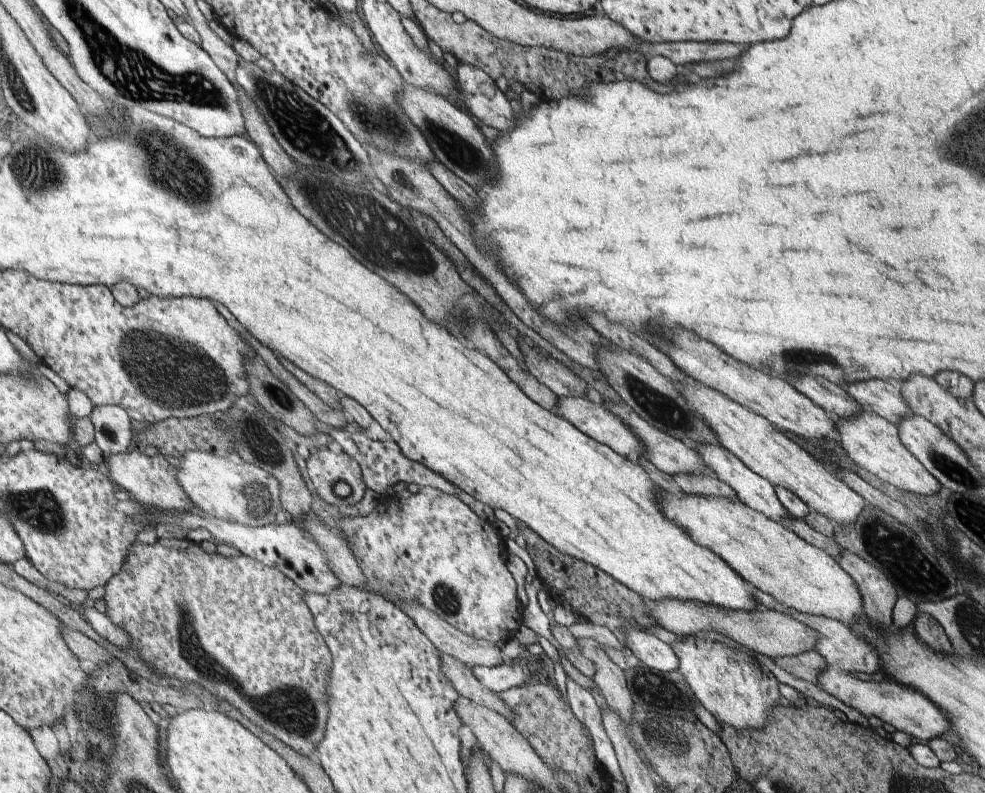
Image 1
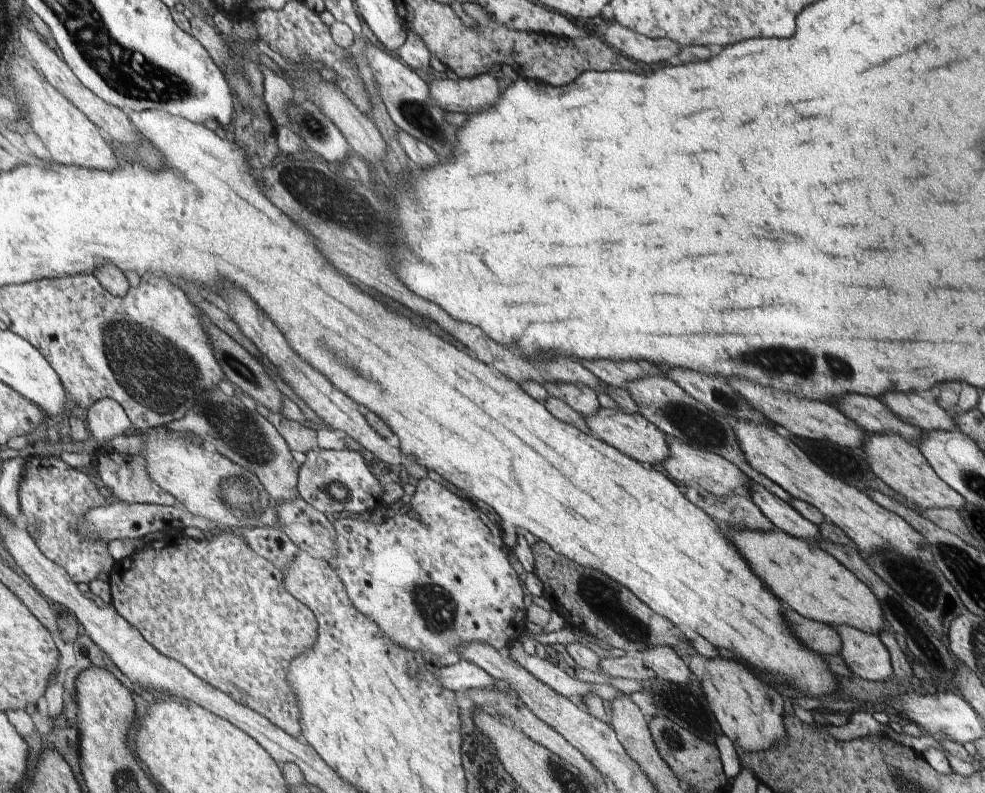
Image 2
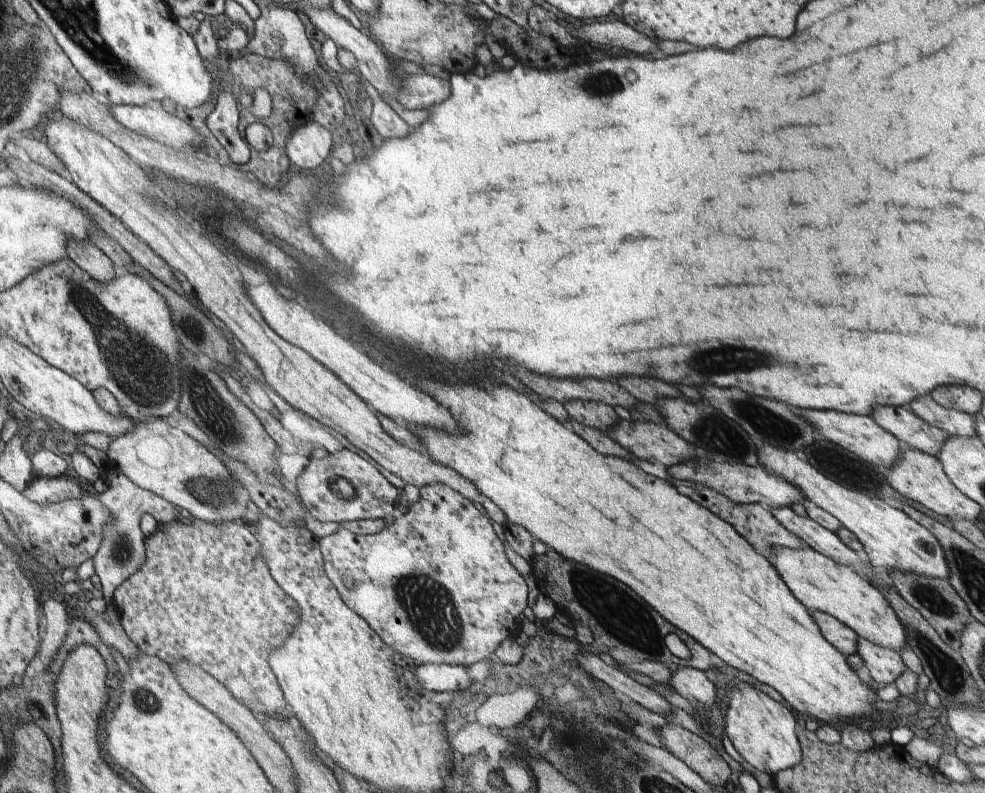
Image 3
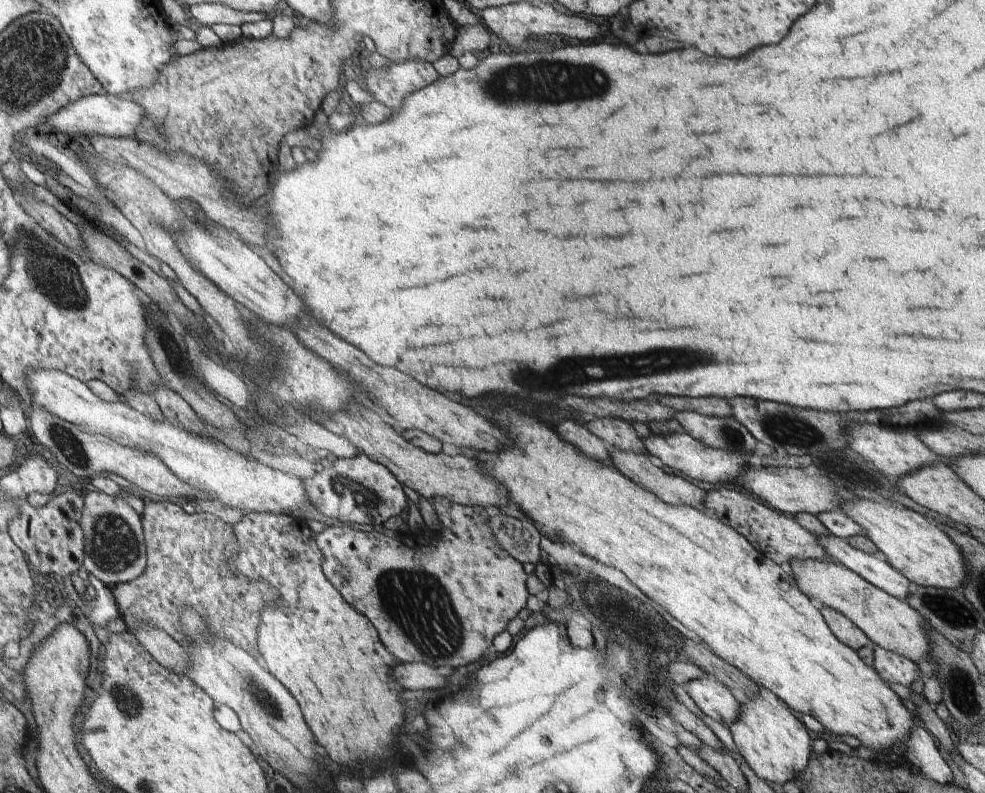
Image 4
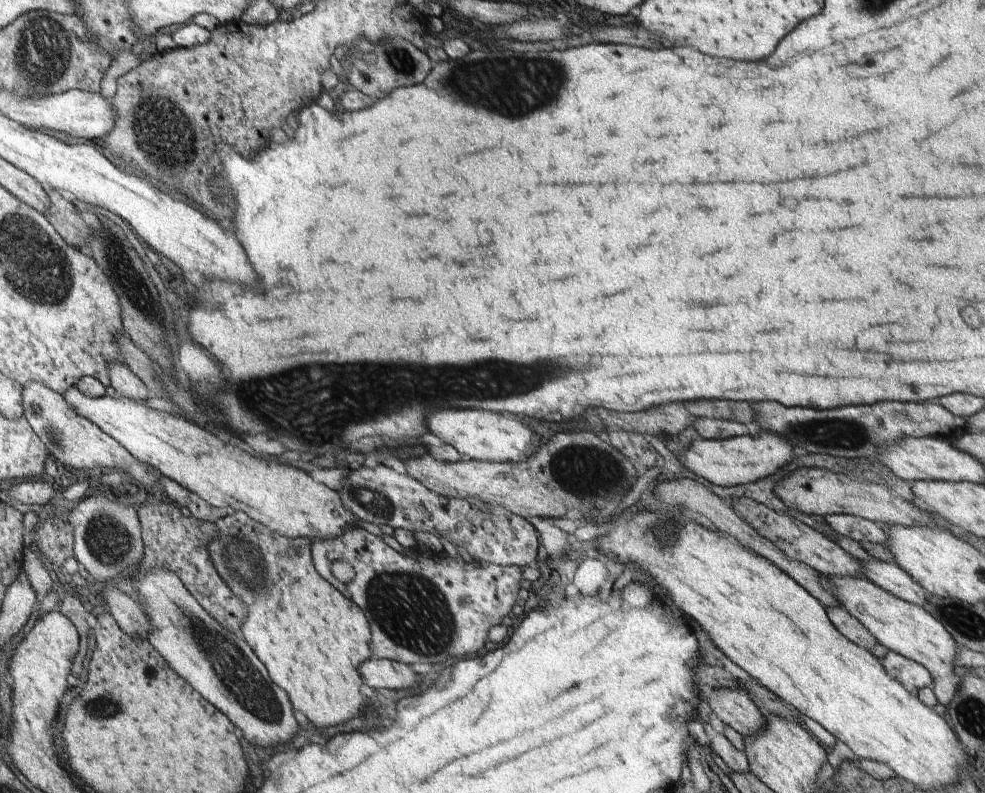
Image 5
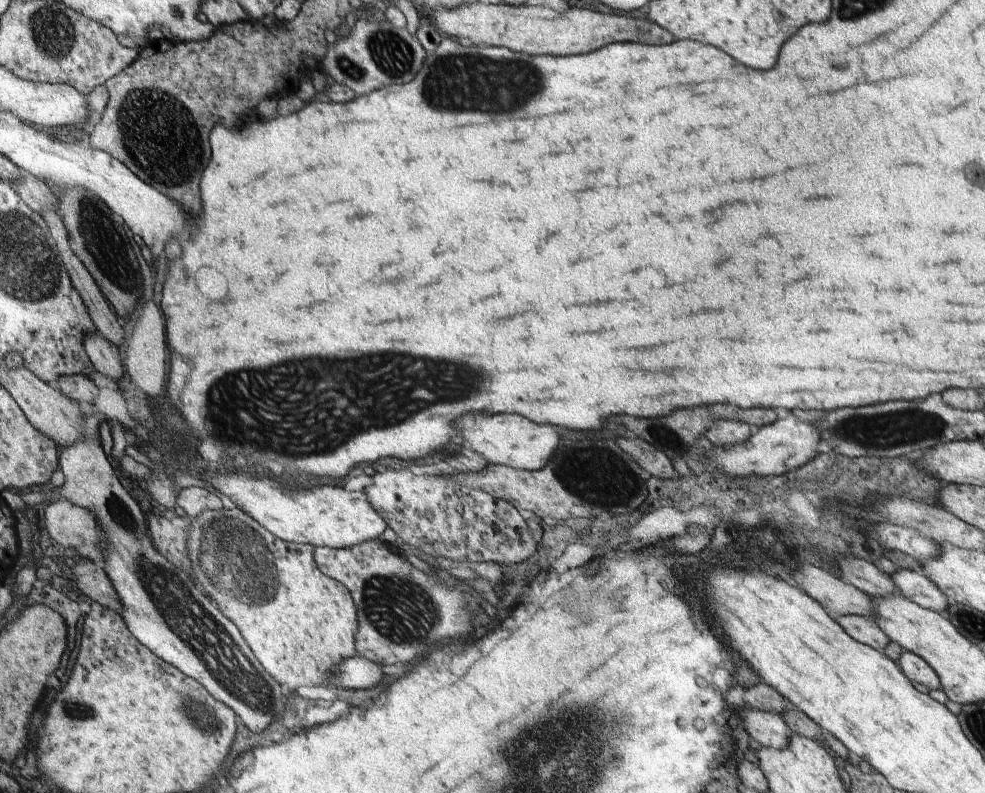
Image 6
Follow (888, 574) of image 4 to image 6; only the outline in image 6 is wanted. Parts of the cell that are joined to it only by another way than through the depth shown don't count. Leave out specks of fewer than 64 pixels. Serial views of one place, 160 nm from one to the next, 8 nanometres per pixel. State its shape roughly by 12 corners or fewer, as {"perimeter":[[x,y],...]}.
{"perimeter":[[898,569],[897,594],[921,608],[948,610],[946,594],[923,573]]}

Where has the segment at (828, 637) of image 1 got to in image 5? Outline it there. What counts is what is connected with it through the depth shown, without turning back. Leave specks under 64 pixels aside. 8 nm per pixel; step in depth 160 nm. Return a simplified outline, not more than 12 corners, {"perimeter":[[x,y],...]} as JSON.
{"perimeter":[[894,651],[880,661],[904,688],[932,687],[930,672]]}

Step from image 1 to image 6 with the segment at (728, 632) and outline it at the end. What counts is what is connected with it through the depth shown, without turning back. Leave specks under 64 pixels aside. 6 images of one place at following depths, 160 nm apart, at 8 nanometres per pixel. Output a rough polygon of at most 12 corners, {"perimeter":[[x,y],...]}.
{"perimeter":[[842,615],[848,636],[880,653],[890,638],[874,617]]}

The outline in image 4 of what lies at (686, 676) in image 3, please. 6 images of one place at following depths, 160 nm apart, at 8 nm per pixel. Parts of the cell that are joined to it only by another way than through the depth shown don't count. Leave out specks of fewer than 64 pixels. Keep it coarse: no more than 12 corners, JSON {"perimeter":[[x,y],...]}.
{"perimeter":[[712,674],[685,682],[696,706],[730,727],[742,713],[731,690]]}

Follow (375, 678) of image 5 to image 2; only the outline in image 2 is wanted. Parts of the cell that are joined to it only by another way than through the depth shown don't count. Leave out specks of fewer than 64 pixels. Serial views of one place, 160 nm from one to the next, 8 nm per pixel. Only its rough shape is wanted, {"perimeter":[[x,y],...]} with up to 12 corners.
{"perimeter":[[463,659],[435,672],[443,688],[494,687],[488,672]]}

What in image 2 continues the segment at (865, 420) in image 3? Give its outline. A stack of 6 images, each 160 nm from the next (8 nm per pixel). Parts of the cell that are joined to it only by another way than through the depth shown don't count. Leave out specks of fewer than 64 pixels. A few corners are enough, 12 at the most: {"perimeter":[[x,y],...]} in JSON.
{"perimeter":[[744,377],[718,378],[786,435],[863,448],[834,404]]}

